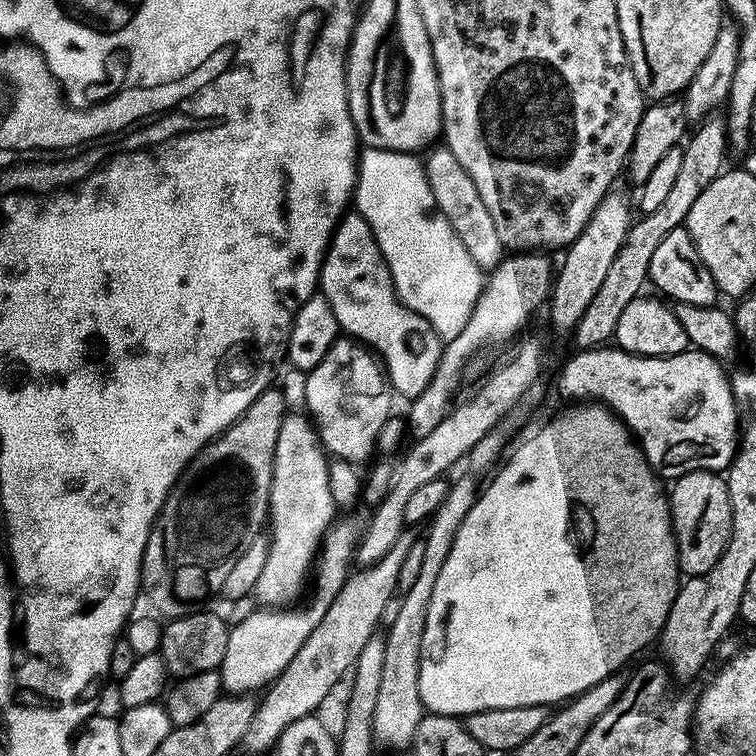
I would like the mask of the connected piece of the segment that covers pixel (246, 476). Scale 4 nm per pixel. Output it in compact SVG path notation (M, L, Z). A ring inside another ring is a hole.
M270 386L240 415L236 423L220 433L184 467L184 473L180 475L180 479L172 487L171 494L166 498L160 517L152 525L152 533L146 542L144 561L140 564L143 595L148 595L149 602L157 608L155 611L161 617L175 618L201 611L203 604L200 603L221 591L234 562L249 549L250 542L261 535L263 528L260 527L263 524L265 527L269 519L268 499L272 485L272 463L278 432L285 415L283 394L276 386Z

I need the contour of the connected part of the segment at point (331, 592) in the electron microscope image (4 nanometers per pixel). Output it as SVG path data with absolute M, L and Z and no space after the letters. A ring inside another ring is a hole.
M337 519L324 535L323 545L318 553L318 567L314 572L316 593L312 601L305 606L304 612L288 612L292 610L257 610L250 618L243 619L237 625L229 627L226 642L226 658L222 658L220 667L220 683L228 694L256 694L256 691L267 689L272 681L277 680L290 666L290 658L302 650L302 642L310 638L314 626L322 622L326 610L338 598L342 586L348 580L354 553L362 535L359 527L355 528L348 520Z

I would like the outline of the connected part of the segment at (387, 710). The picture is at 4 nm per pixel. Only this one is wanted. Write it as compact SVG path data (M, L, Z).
M460 480L449 487L446 502L438 508L431 520L427 521L428 533L422 536L424 554L422 567L418 569L418 578L414 586L403 589L394 611L391 613L392 625L384 636L386 642L386 662L382 662L382 682L378 689L378 702L374 705L374 722L372 738L377 745L384 748L404 748L411 745L418 722L426 715L426 709L420 697L418 674L420 673L420 651L422 650L422 634L426 630L426 610L430 606L430 594L434 594L434 582L438 582L438 574L446 562L446 554L450 554L450 546L454 546L454 538L458 534L458 526L470 514L470 506L474 506L478 488L468 480Z

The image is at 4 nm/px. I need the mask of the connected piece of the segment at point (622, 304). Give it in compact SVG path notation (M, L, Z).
M720 114L705 116L691 129L683 145L682 167L678 169L670 195L659 204L658 210L643 213L628 229L622 242L622 250L618 250L602 286L598 286L598 294L594 294L590 306L586 306L586 314L582 314L582 318L576 323L574 337L576 336L577 349L598 348L607 345L615 337L622 310L626 310L626 306L630 306L630 302L634 302L634 298L641 295L649 283L648 271L650 258L654 258L654 250L662 242L662 238L670 234L670 230L683 225L698 194L702 194L702 190L706 190L706 186L710 186L710 182L714 182L714 178L718 178L721 172L725 171L724 159L727 158L728 152L730 153L728 121L723 115L716 115Z

